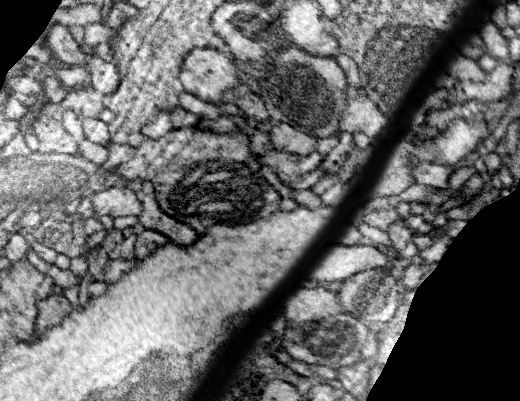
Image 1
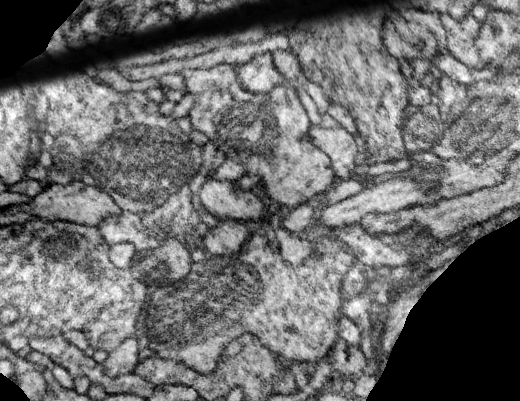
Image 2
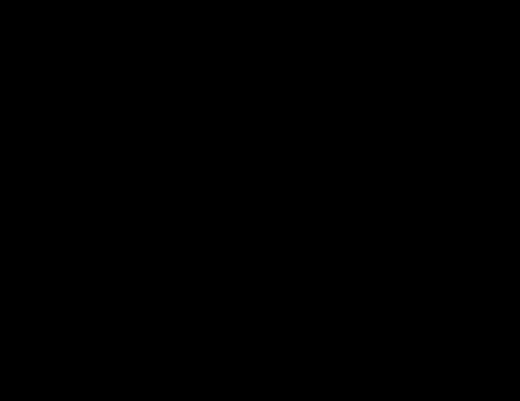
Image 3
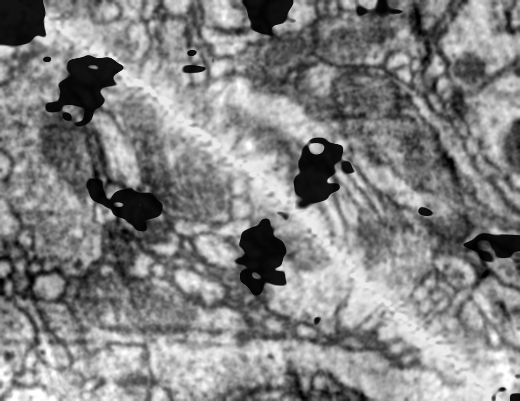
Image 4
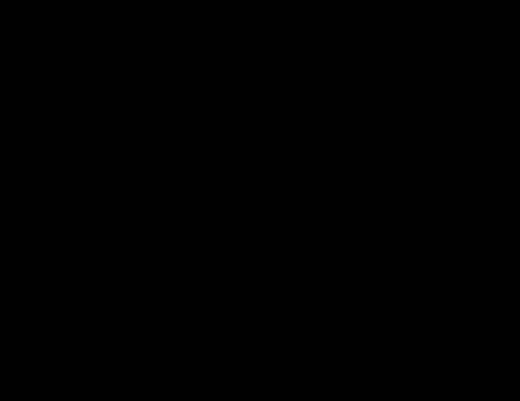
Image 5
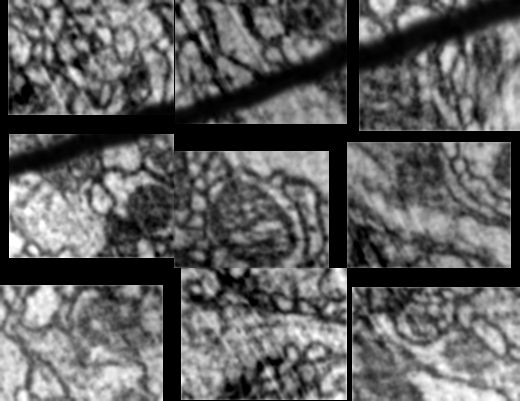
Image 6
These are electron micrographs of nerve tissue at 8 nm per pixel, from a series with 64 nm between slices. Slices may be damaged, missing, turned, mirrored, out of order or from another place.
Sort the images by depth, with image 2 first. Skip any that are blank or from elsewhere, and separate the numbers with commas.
2, 4, 6, 1

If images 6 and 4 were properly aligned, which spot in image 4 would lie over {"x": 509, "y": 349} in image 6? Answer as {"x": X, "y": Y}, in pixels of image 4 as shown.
{"x": 491, "y": 341}

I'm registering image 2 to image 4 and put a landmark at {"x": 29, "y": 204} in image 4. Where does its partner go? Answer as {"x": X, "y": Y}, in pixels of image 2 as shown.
{"x": 59, "y": 315}

